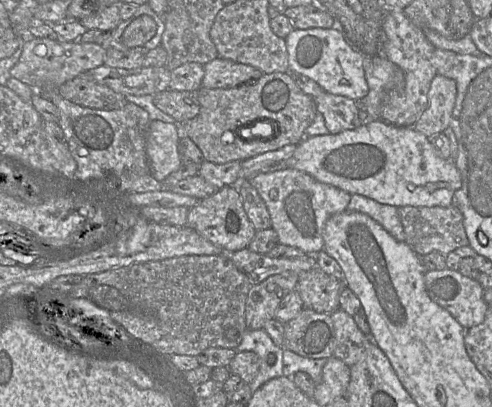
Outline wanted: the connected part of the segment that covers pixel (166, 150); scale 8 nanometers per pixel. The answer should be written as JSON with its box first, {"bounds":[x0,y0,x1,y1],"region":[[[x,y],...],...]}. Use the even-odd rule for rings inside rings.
{"bounds":[146,120,181,182],"region":[[[159,120],[150,122],[146,153],[151,174],[159,182],[164,182],[181,165],[179,141],[179,133],[174,124]]]}

